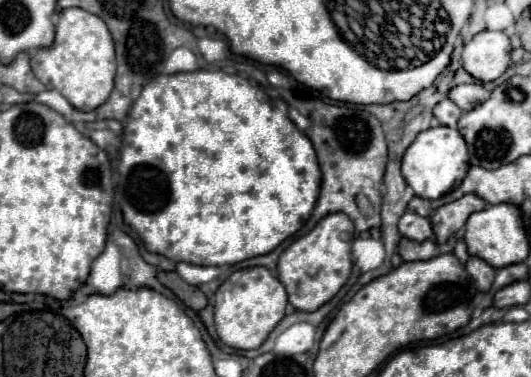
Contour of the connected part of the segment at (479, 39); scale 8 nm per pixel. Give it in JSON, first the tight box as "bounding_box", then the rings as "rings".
{"bounding_box":[462,30,510,82],"rings":[[[484,30],[476,34],[462,52],[462,66],[480,82],[500,78],[510,66],[510,40],[504,32]]]}

